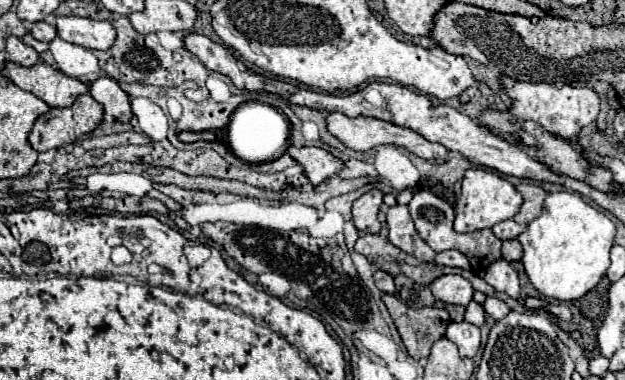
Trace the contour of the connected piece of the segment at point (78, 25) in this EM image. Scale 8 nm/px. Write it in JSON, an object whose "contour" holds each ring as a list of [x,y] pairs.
{"contour":[[[58,16],[56,30],[62,40],[92,50],[108,50],[114,44],[114,26],[110,22],[78,16]]]}

